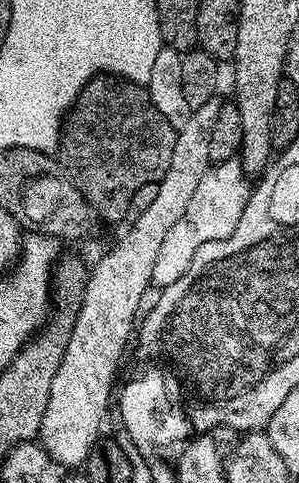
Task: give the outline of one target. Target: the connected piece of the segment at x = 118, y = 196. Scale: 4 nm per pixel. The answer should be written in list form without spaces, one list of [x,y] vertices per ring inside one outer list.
[[[98,76],[92,78],[90,82],[81,89],[81,95],[77,97],[73,107],[69,109],[68,114],[63,119],[61,127],[61,139],[55,151],[55,157],[60,162],[61,167],[65,169],[65,174],[75,184],[75,188],[85,198],[85,203],[93,210],[94,215],[98,219],[101,218],[105,222],[121,222],[125,217],[128,219],[131,214],[131,196],[135,196],[135,192],[139,192],[139,188],[143,188],[143,184],[151,184],[152,182],[160,182],[161,177],[171,168],[171,152],[175,152],[175,140],[177,139],[177,129],[167,120],[163,120],[163,116],[155,108],[155,104],[151,104],[149,99],[149,91],[144,85],[136,82],[127,82],[116,76]]]

